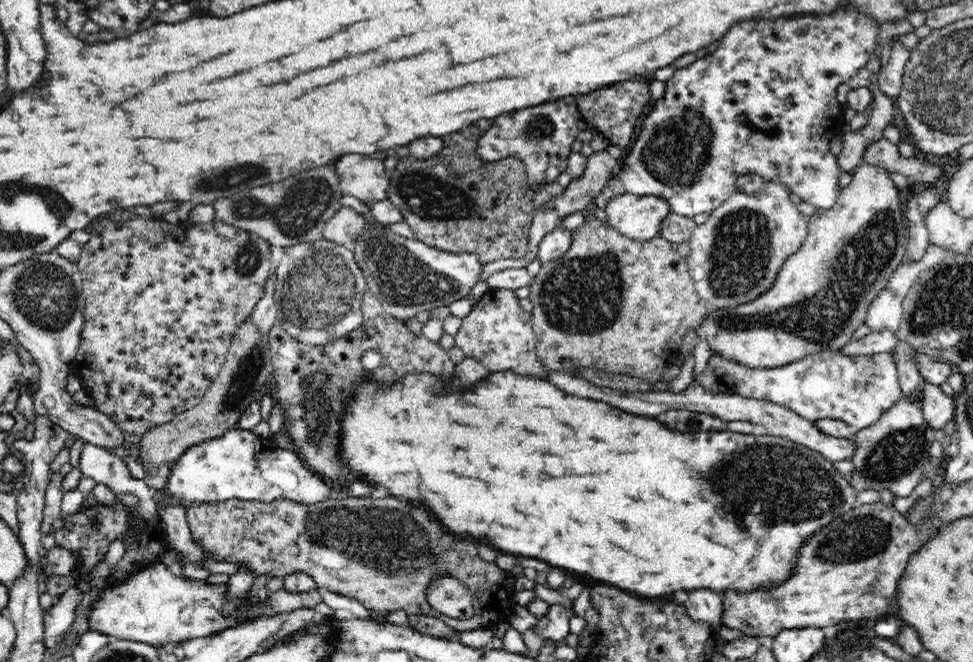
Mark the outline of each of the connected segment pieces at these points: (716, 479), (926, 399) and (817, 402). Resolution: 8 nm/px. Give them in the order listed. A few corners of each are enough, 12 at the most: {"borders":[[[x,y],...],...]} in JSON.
{"borders":[[[510,370],[378,381],[354,470],[640,596],[783,583],[858,492]],[[922,381],[924,420],[943,429],[955,415],[954,397]],[[714,351],[696,380],[853,431],[901,400],[888,352],[746,366]]]}

